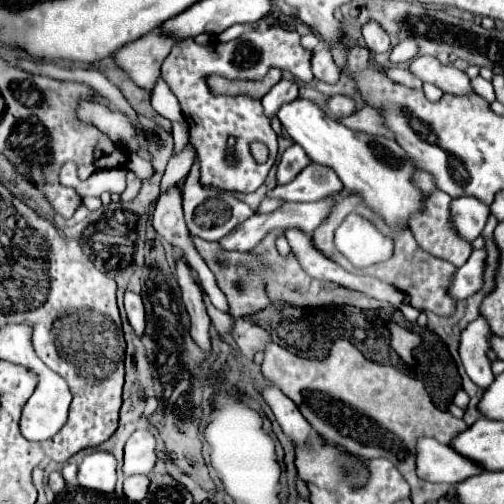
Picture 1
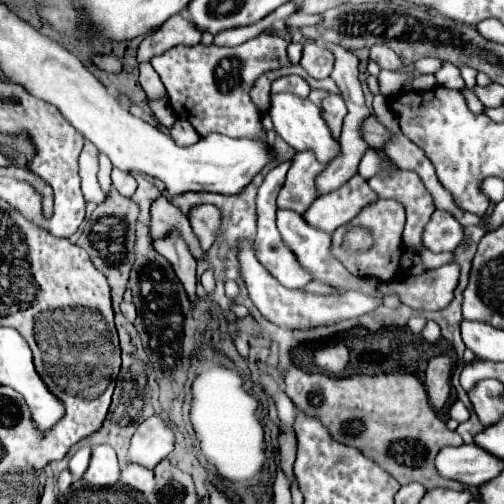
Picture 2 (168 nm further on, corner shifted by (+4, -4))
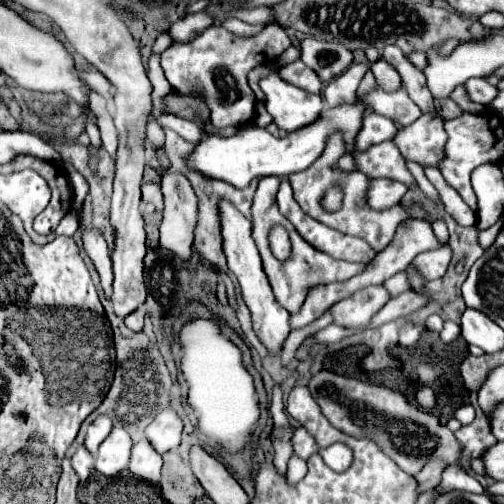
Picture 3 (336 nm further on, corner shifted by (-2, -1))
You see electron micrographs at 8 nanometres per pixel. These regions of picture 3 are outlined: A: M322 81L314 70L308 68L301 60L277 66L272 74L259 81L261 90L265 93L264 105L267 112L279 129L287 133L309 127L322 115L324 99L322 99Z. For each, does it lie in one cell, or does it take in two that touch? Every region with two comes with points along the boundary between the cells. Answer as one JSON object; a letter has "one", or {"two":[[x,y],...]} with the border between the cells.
{"A":{"two":[[276,69],[278,74],[292,85],[315,94],[320,94]]}}

